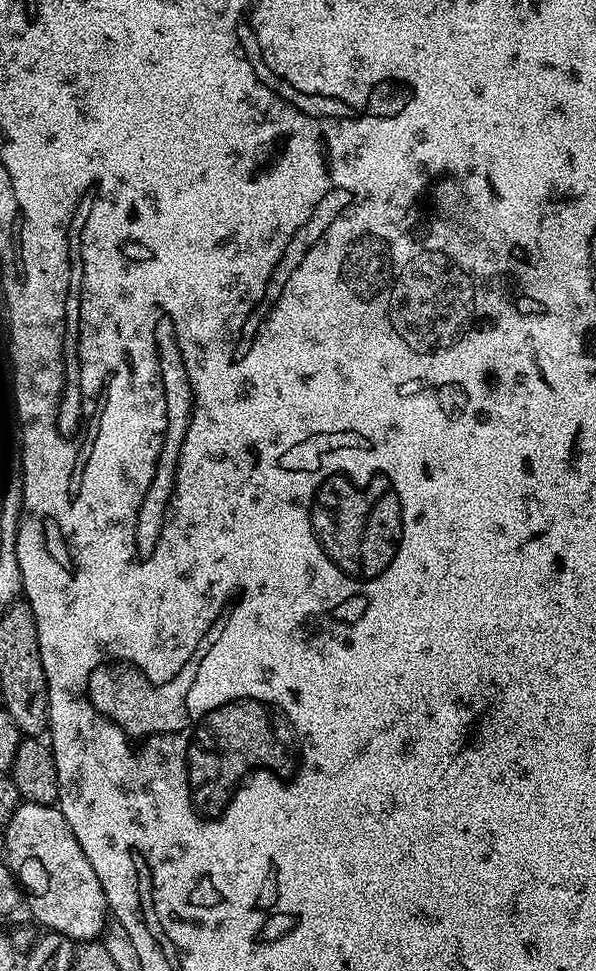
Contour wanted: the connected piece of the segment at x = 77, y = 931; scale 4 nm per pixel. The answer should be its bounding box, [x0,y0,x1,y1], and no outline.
[5,802,110,942]

